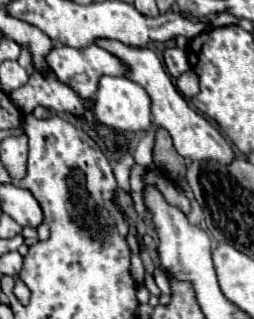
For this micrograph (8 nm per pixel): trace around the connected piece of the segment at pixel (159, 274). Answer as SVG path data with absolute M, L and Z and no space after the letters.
M156 265L156 269L154 269L154 281L156 281L156 285L160 287L160 291L162 291L162 293L170 295L168 275L166 275L166 269L162 269L162 265Z

